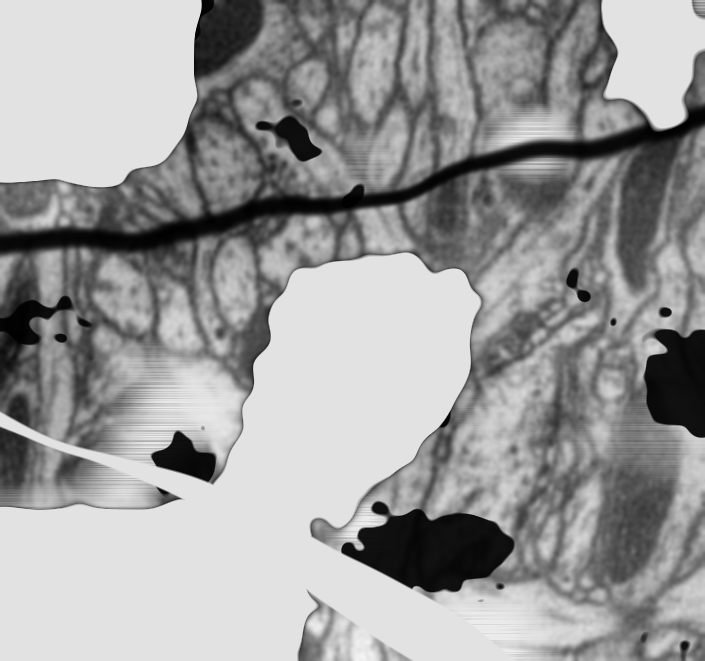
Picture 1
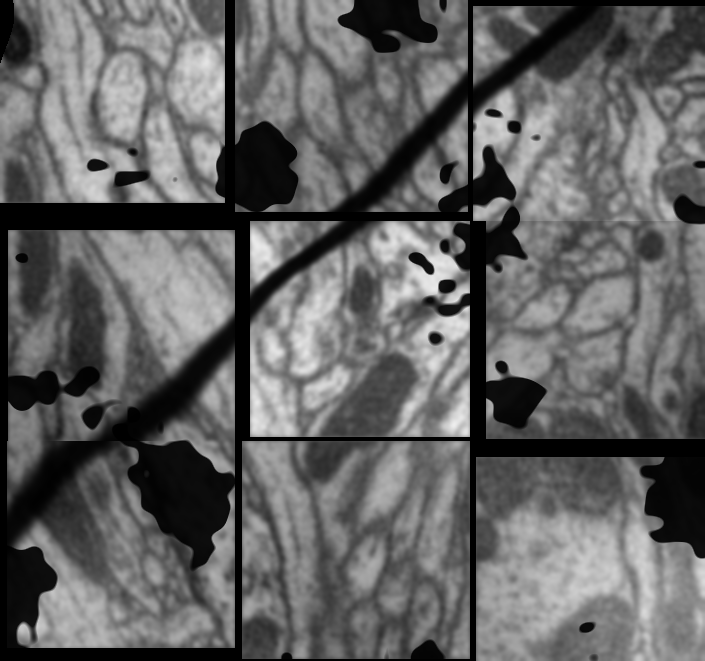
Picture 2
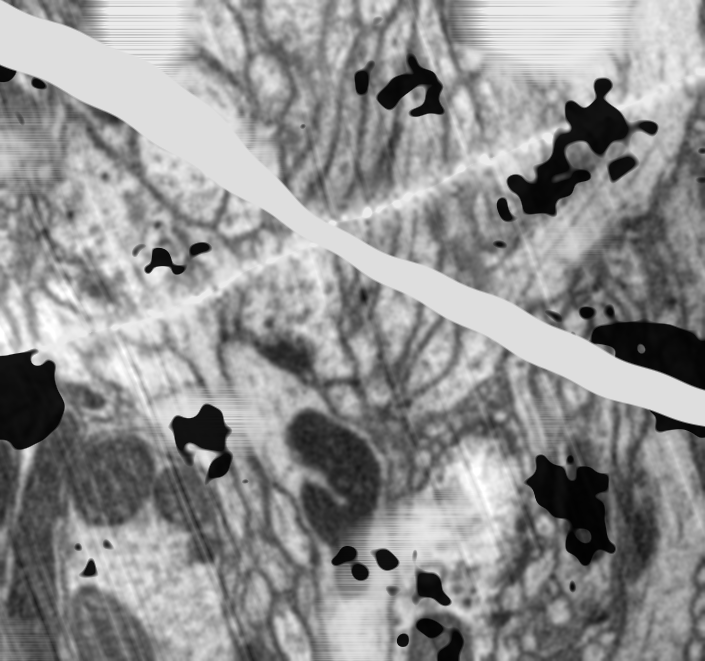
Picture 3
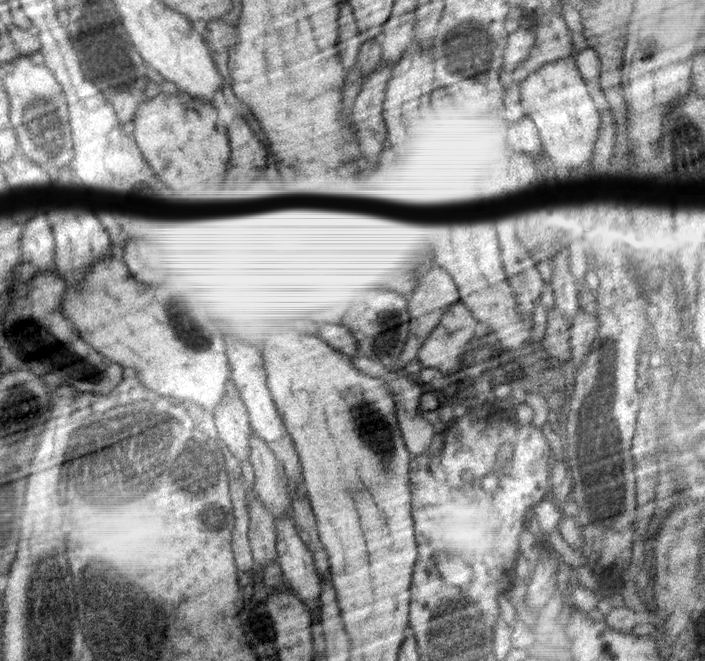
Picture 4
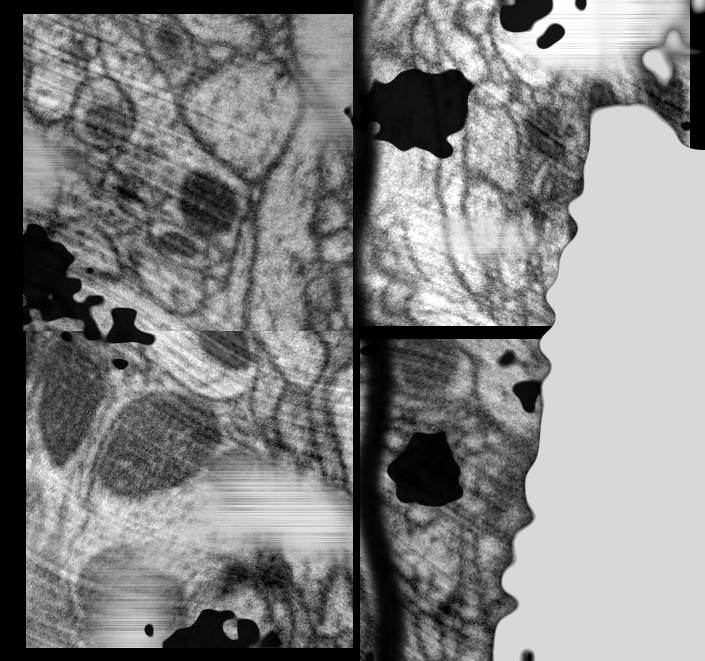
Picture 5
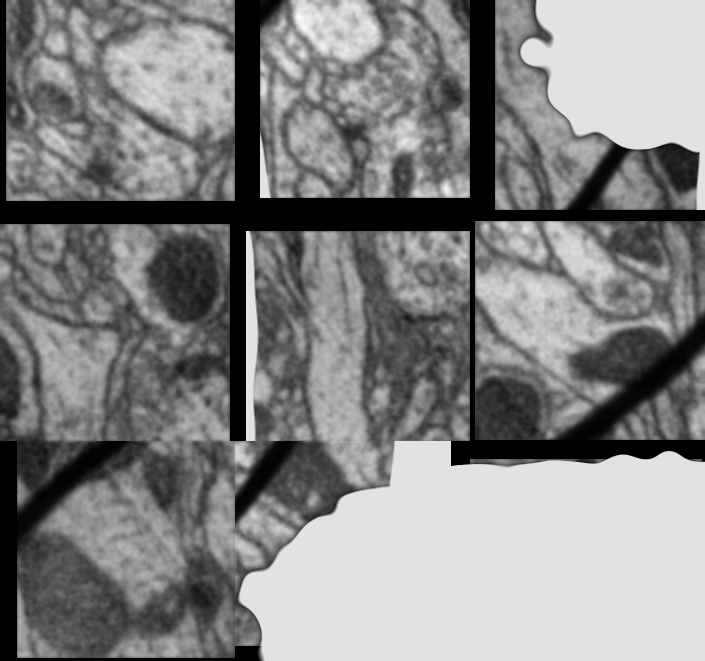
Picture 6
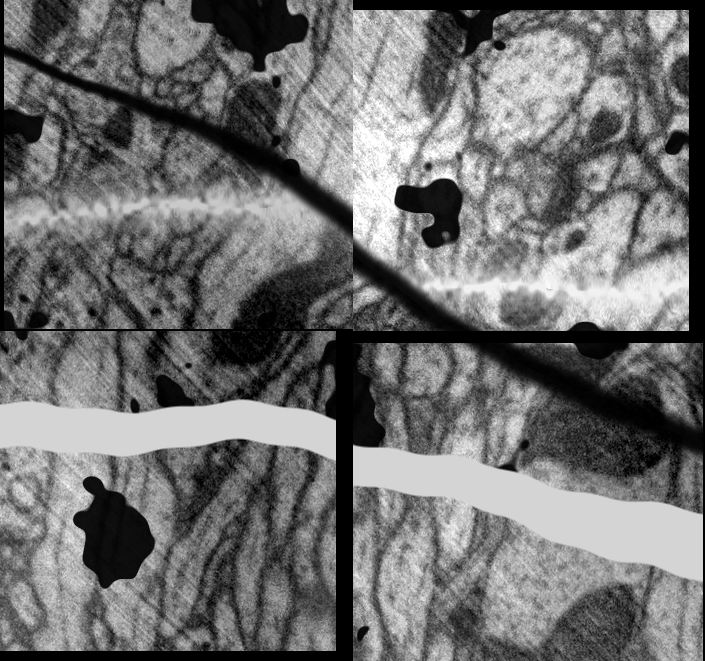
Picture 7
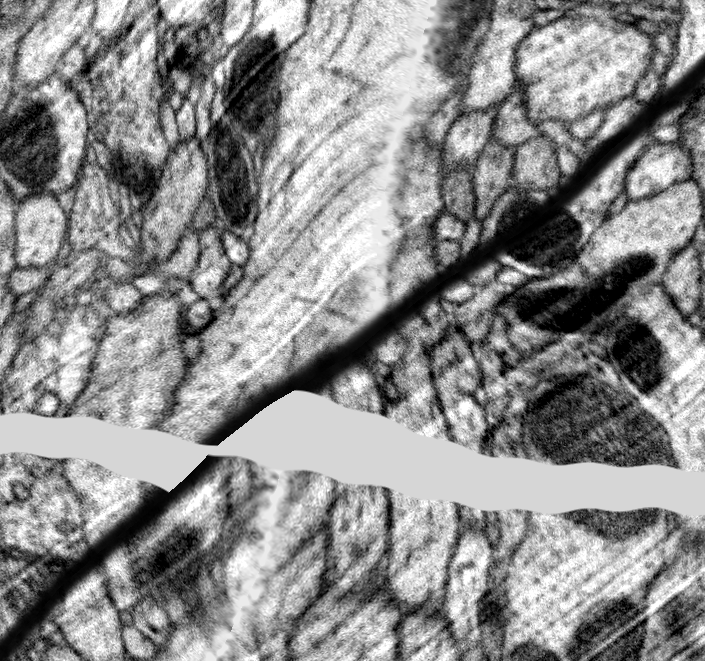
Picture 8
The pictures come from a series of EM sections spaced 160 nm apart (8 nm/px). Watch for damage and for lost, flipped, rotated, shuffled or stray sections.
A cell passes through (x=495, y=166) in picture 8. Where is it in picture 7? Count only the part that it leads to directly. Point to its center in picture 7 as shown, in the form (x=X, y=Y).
(x=466, y=218)

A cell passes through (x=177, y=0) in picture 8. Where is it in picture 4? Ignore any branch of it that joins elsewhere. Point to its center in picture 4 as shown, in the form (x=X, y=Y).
(x=557, y=99)

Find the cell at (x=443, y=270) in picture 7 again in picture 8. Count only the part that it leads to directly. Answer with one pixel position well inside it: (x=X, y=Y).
(x=457, y=195)

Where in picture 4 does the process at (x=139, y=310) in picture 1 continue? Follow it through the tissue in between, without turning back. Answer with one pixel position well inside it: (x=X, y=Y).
(x=78, y=238)

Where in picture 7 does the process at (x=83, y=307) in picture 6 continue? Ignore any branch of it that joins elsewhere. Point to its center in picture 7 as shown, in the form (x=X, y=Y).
(x=153, y=231)

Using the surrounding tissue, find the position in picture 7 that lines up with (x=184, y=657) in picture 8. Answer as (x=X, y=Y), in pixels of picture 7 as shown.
(x=161, y=640)

